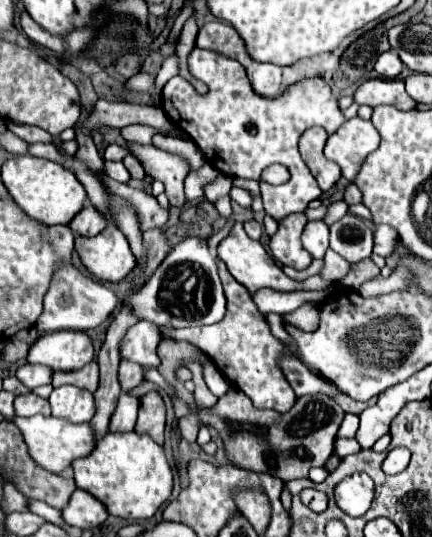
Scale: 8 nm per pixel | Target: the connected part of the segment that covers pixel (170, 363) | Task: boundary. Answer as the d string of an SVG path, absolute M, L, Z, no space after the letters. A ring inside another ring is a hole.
M171 338L161 340L159 372L167 380L167 384L173 386L173 390L175 390L173 408L175 408L177 418L195 414L201 424L213 426L225 444L229 462L243 470L251 470L257 474L267 472L271 476L281 478L283 482L287 482L287 480L295 480L295 478L309 478L309 470L313 466L325 466L327 458L333 454L333 440L335 440L337 430L345 416L345 412L341 410L341 406L335 400L325 398L323 394L301 396L301 398L297 398L297 402L293 404L293 408L289 412L279 414L275 410L257 410L251 404L251 400L245 394L241 394L241 390L235 388L235 390L229 390L225 394L225 398L221 398L217 402L217 406L199 408L195 404L193 394L187 392L185 384L175 376L175 372L181 366L185 366L187 360L195 360L195 356L199 356L199 354L201 352L189 342L171 340ZM297 420L301 420L301 432L299 432Z

